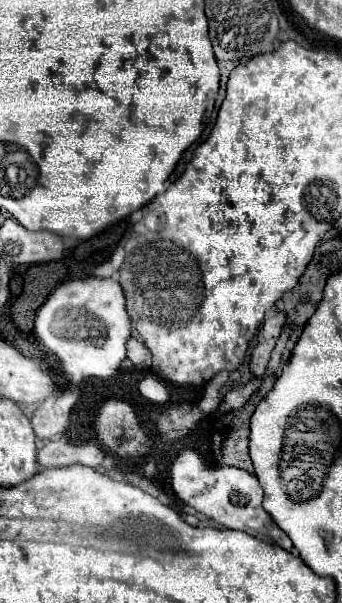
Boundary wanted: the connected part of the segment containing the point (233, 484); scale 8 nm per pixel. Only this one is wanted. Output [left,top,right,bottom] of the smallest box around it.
[172,449,294,551]

